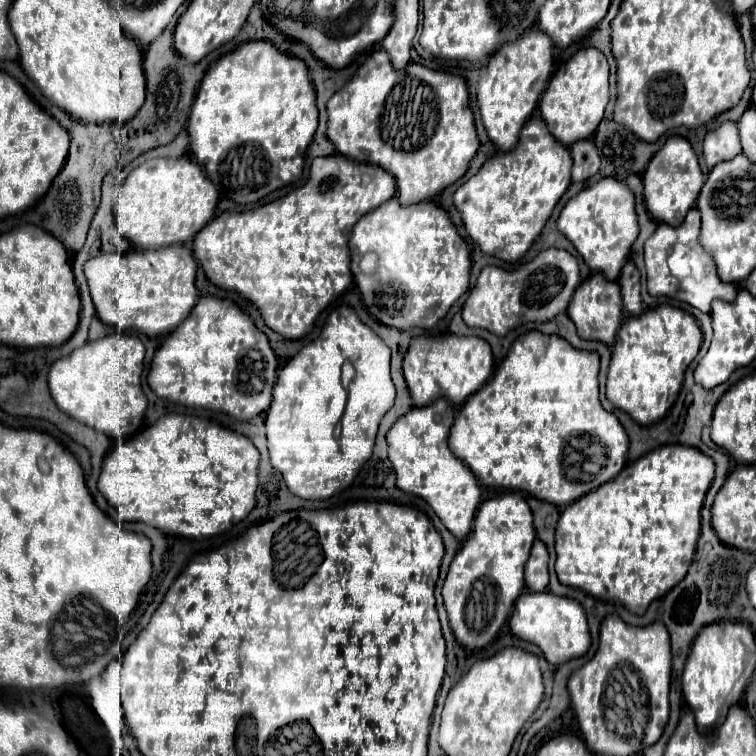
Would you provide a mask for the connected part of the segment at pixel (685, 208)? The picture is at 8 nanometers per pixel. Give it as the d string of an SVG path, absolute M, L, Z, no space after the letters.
M671 136L667 140L667 144L655 154L655 160L651 160L651 164L647 166L647 172L643 176L647 210L651 212L651 216L657 222L667 222L671 226L679 226L685 220L687 212L695 206L703 182L705 182L705 176L699 168L699 162L697 162L697 156L695 156L691 144L685 138Z

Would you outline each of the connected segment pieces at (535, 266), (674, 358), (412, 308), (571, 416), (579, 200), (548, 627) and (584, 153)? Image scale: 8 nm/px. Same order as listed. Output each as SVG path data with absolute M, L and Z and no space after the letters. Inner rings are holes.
M557 248L539 252L523 268L503 270L497 266L487 266L481 270L477 284L463 306L463 322L469 328L483 328L495 336L505 336L509 330L525 322L549 322L567 310L579 282L577 258L567 250Z
M657 306L643 316L631 316L619 328L617 344L611 346L607 374L607 398L627 412L637 424L649 426L661 420L675 404L683 386L683 374L697 356L703 334L695 318L673 306Z
M397 198L387 200L355 224L349 248L351 272L355 276L363 304L379 324L397 330L431 330L447 314L451 304L469 288L469 248L457 234L447 212L433 202L401 206ZM365 254L377 256L373 274L361 270L361 260ZM389 290L391 302L395 304L383 306L381 296L387 296ZM391 308L395 308L395 312L389 312Z
M527 332L523 336L523 342L515 342L511 346L509 356L503 360L503 364L499 366L493 380L483 390L479 390L475 396L471 396L471 400L467 400L467 404L463 404L463 408L459 410L459 414L451 426L451 436L449 436L451 452L455 452L455 456L459 456L459 460L463 460L471 468L471 472L475 474L475 478L479 480L481 486L527 492L527 494L535 496L537 500L545 500L545 502L559 506L559 508L571 504L573 500L579 500L581 496L603 486L607 480L613 480L623 470L623 466L627 462L627 448L629 448L627 434L625 434L623 426L619 424L619 420L611 412L603 410L603 406L599 402L597 376L599 376L599 356L595 352L575 350L567 340L563 340L559 336L545 336L541 332Z
M603 178L597 184L581 190L565 204L557 226L583 256L591 272L603 274L607 280L617 280L639 234L633 192L615 178Z
M525 592L523 596L519 596L515 612L509 620L509 628L517 638L539 646L545 660L551 666L559 666L563 662L579 658L591 646L591 636L583 608L575 600L553 596L551 592Z
M579 140L579 144L573 144L569 148L573 158L573 182L585 182L599 170L599 154L591 140Z

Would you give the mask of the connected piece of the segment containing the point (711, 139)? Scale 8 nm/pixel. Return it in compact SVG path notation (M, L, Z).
M725 122L707 134L703 142L703 158L709 170L713 170L719 162L733 160L737 154L741 154L741 144L735 122Z

